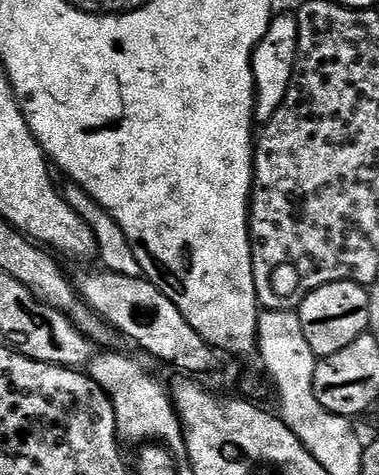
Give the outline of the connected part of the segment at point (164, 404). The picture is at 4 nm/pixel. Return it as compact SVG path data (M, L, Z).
M101 351L87 368L87 376L109 397L115 411L118 438L122 442L156 443L166 450L174 449L178 455L184 454L185 437L181 434L181 420L177 417L167 385L152 377L135 358L125 353L109 352L113 351Z

